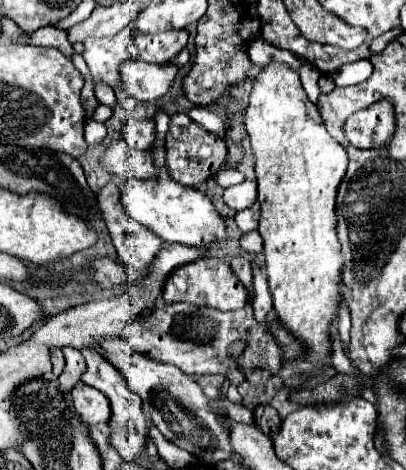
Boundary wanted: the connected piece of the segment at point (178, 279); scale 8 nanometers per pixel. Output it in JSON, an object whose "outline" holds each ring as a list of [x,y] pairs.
{"outline":[[[204,256],[198,262],[180,266],[178,270],[174,270],[174,274],[170,274],[170,278],[166,280],[164,292],[162,292],[164,302],[172,304],[172,302],[188,302],[194,306],[210,306],[216,310],[238,310],[242,306],[248,304],[250,296],[246,286],[238,280],[238,276],[232,272],[230,264],[226,264],[222,258],[212,258],[212,256]]]}

